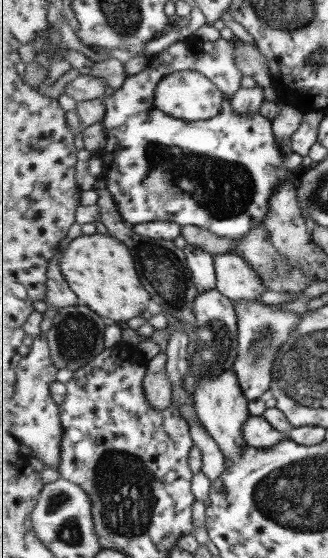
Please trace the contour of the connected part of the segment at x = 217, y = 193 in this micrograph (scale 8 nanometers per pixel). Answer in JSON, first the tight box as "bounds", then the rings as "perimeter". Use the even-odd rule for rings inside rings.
{"bounds":[96,38,289,240],"perimeter":[[[193,38],[178,41],[149,60],[145,69],[127,76],[111,96],[105,98],[106,113],[103,119],[107,131],[106,145],[96,152],[102,161],[102,176],[107,181],[107,189],[113,195],[116,208],[126,222],[136,226],[151,221],[173,221],[180,225],[196,225],[219,237],[242,240],[248,232],[260,226],[267,218],[271,197],[277,187],[289,177],[289,167],[285,157],[277,148],[273,123],[261,113],[236,113],[227,101],[223,110],[214,118],[188,122],[164,113],[154,103],[156,86],[167,75],[177,71],[194,70],[208,76],[225,94],[231,97],[240,89],[242,70],[236,61],[236,43],[231,40],[198,42]],[[188,195],[198,203],[196,209],[186,211],[184,203],[178,201]]]}

